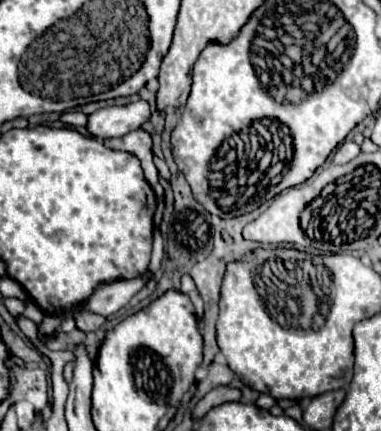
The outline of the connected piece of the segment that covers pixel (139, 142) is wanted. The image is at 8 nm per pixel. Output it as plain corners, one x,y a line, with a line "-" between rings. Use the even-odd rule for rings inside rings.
143,127
131,131
131,133
127,133
125,137
111,139
111,143
105,143
105,147
133,153
133,155
141,161
145,179
147,179
151,185
155,185
155,183
159,181
159,173
157,173
157,167
155,167
155,163
153,163
153,151
151,151
153,141
151,141
151,135
149,135

